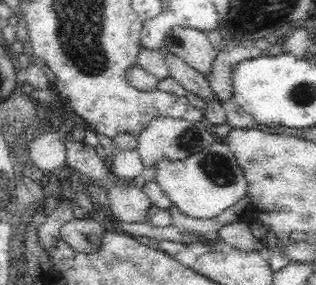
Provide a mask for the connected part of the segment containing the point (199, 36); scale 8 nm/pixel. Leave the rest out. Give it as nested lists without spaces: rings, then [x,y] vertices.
[[[176,26],[167,33],[165,47],[174,57],[183,59],[189,67],[206,77],[214,71],[218,51],[206,32]]]

